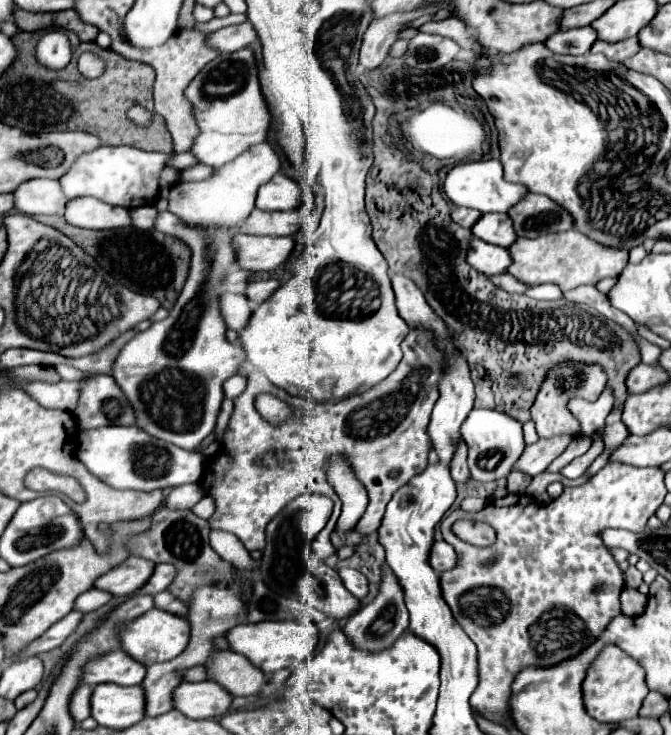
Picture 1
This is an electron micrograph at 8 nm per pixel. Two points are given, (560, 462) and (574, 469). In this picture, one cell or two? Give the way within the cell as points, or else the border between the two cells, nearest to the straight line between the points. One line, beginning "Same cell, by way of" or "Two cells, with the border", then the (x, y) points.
Two cells, with the border (560, 472), (570, 461), (580, 457), (580, 455), (584, 455), (590, 449), (593, 438)

